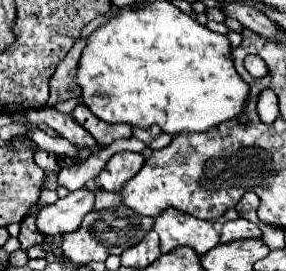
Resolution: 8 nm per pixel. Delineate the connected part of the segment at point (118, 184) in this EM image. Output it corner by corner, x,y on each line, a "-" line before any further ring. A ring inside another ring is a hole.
117,153
107,161
97,183
105,191
121,191
123,185
141,171
143,163
145,157
141,153

